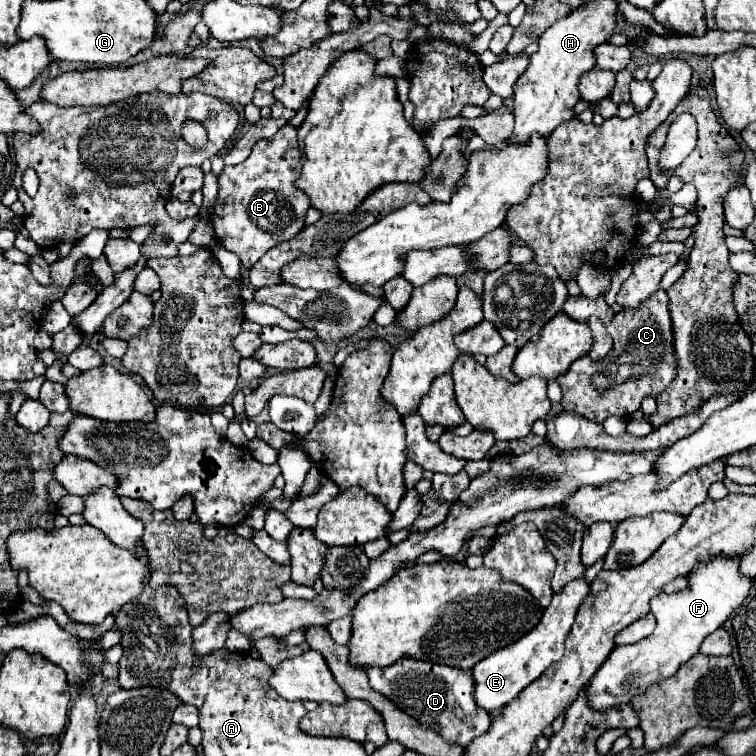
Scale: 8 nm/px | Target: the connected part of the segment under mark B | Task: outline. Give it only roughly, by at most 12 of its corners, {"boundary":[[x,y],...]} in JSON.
{"boundary":[[297,128],[223,170],[211,222],[251,268],[301,232]]}

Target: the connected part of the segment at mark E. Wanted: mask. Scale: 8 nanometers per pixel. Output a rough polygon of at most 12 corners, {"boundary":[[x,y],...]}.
{"boundary":[[585,576],[553,594],[541,622],[473,666],[475,702],[509,704],[563,658]]}

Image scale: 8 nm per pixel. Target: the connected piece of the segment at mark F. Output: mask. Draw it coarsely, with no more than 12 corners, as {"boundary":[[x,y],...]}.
{"boundary":[[741,556],[703,560],[653,596],[655,632],[617,646],[589,706],[673,676],[749,596]]}

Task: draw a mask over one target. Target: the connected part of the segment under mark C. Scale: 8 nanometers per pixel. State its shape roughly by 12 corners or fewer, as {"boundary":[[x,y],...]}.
{"boundary":[[665,290],[615,314],[603,360],[557,378],[565,410],[629,418],[675,378]]}

